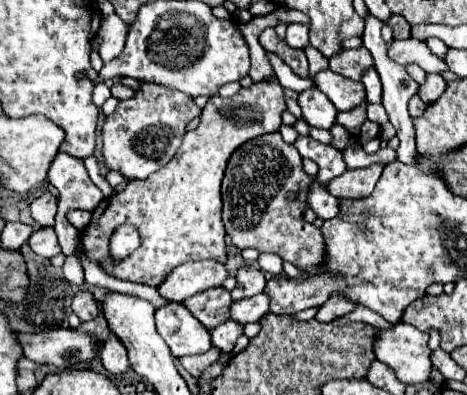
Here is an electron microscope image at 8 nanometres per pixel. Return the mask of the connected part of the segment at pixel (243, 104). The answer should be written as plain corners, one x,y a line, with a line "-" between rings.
278,82
252,84
252,88
242,88
240,94
236,94
234,98
212,96
200,114
198,128
184,134
182,146
178,148
176,156
162,170
158,170
156,174
152,174
146,180
128,182
128,186
122,192
112,194
110,198
104,198
100,202
100,206
92,212
90,224
82,230
80,252
90,262
94,262
102,268
102,244
110,244
110,234
114,234
114,230
118,226
132,224
134,228
138,228
142,244
130,256
126,256
122,260
112,260
104,266
104,270
114,278
130,280
130,282
142,282
148,286
158,286
158,282
162,282
162,278
166,278
166,274
170,274
170,270
174,270
176,266
180,266
184,262
204,260
204,258
226,260
226,232
222,218
220,218
220,212
222,212
220,182
224,176
226,162
228,162
230,154
238,146
242,146
246,140
252,140
252,138
262,136
266,132
276,132
282,124
280,114
284,108
286,108
284,94
282,94
282,86

